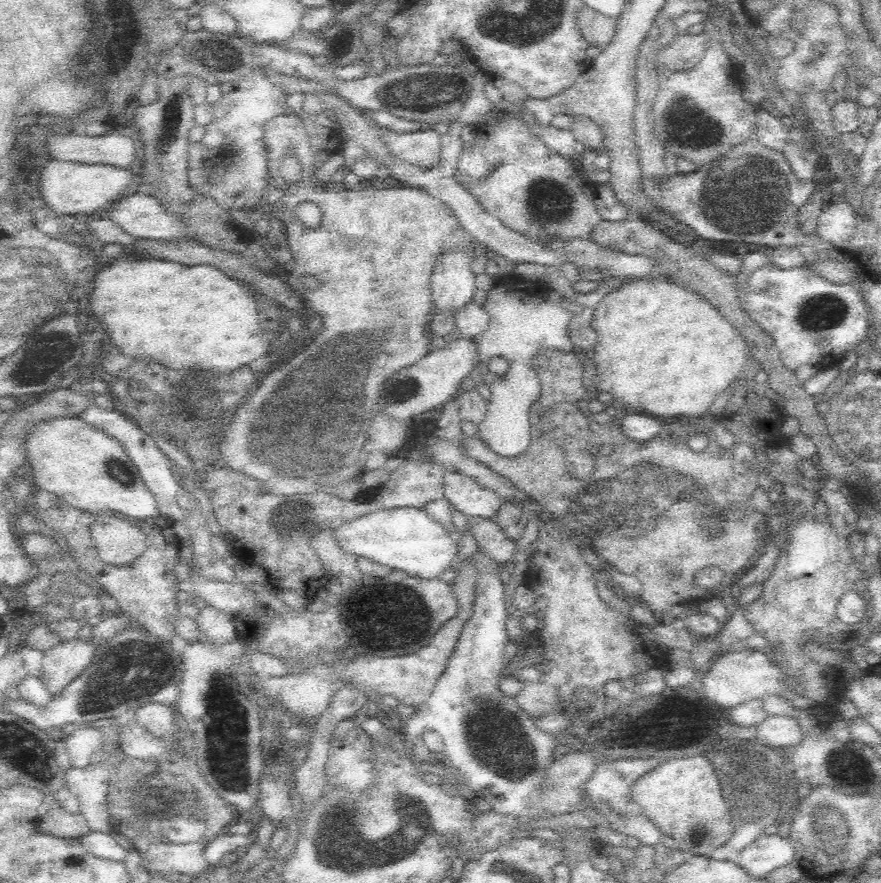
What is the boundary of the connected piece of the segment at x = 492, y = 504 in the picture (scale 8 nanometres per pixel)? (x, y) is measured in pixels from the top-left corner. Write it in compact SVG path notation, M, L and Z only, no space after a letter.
M448 470L444 478L444 498L452 504L452 510L458 510L468 518L494 518L504 504L502 496L494 490L486 490L472 476L452 470Z

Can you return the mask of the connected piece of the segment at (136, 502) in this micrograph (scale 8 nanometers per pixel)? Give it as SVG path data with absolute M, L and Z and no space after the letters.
M52 418L46 422L38 422L26 430L24 444L26 444L24 448L26 448L26 460L28 460L26 466L30 466L34 472L34 488L36 490L54 492L56 496L66 500L76 510L78 508L84 512L110 510L110 512L124 514L128 518L136 518L140 524L152 522L152 518L160 516L154 494L148 490L144 478L140 476L140 470L128 458L122 444L116 438L102 432L100 428L86 424L82 418Z

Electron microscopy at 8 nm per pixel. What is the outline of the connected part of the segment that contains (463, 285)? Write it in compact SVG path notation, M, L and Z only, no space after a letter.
M448 250L438 258L430 282L432 304L436 314L454 316L468 302L476 290L476 274L472 272L474 258L462 250Z

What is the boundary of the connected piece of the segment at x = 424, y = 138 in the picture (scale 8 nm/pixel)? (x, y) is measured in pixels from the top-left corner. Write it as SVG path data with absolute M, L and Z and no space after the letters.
M380 128L378 132L382 136L382 142L386 142L388 150L400 158L408 160L410 164L422 166L422 168L438 168L440 156L442 156L442 142L440 134L432 128L418 130L418 132L392 132L390 128Z

